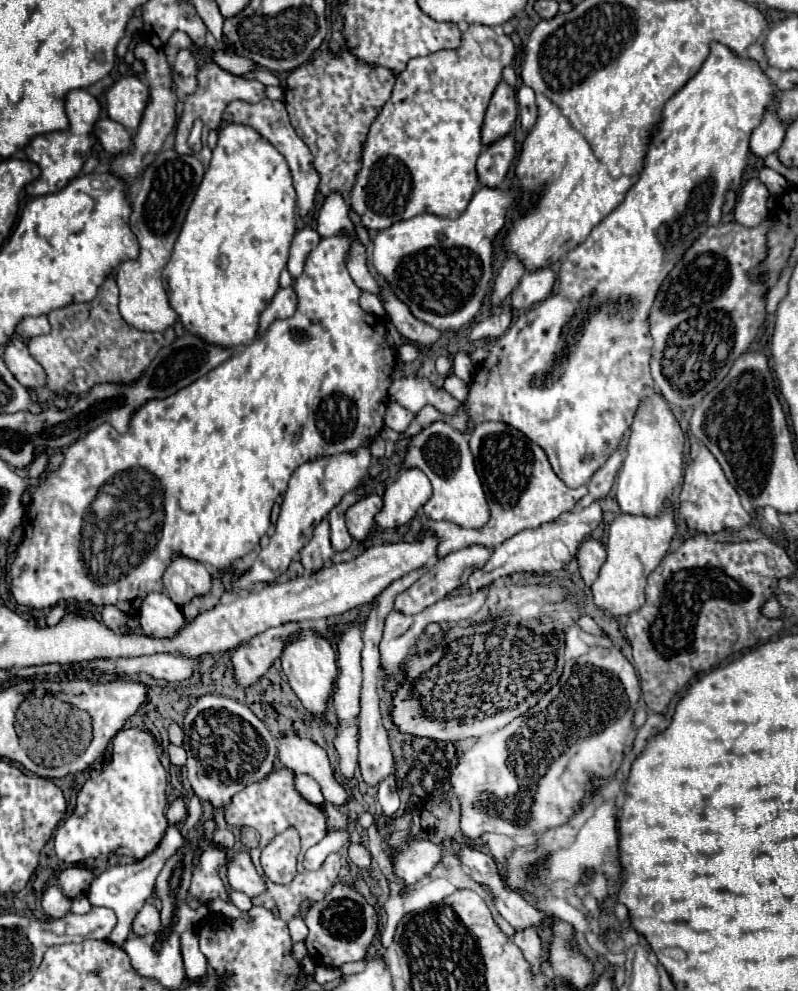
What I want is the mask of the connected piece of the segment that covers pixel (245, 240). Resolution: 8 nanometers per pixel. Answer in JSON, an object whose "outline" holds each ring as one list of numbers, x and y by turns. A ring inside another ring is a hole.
{"outline":[[228,123,218,133,220,139,210,167,188,209,162,277,172,299,170,305,188,331,224,347,238,347,250,345,256,339,258,317,278,291,278,279,282,269,286,269,290,245,296,235,296,191,284,155,256,129,242,123]]}

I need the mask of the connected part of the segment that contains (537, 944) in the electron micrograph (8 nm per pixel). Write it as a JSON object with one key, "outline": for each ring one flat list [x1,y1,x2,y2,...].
{"outline":[[526,929,526,931,518,931,514,935,514,943,520,947,520,951,524,953,526,961,530,963,530,969,534,975,542,973,542,963,544,963,544,949,542,949,542,941,536,935,536,929]]}

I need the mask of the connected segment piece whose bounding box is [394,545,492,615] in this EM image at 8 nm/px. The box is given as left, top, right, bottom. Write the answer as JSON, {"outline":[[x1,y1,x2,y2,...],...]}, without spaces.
{"outline":[[470,545,470,547,464,547,464,549,452,551,442,559,436,559,436,563,430,565,426,569,426,573,412,587,408,587,404,593,400,593,396,597,394,609,400,609,402,613,408,613,408,615,420,613,428,605,434,605,436,601,442,601,446,595,450,595,452,591,462,587,468,581,468,577,474,573,474,569,482,569,490,561,490,557,492,557,490,547,486,547,486,545]]}

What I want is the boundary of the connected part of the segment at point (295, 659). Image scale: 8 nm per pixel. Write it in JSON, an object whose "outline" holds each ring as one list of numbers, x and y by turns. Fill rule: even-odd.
{"outline":[[302,627,284,645,280,661,282,661,282,669,284,669,286,677,288,677,288,683,294,689,294,693,298,695,298,699,302,701,302,705,312,715,318,715,318,717,324,715,326,707,328,707,328,699,330,699,332,689,334,689,336,675,338,675,336,653,332,649,332,643,326,637,322,637,316,629]]}

